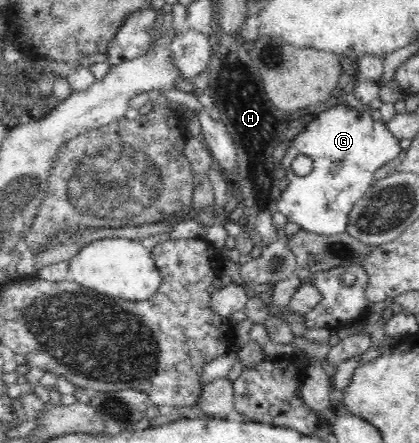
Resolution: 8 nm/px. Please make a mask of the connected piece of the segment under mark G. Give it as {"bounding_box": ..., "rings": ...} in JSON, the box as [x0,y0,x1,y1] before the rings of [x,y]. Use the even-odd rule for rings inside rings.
{"bounding_box":[277,104,403,236],"rings":[[[343,104],[315,114],[312,121],[290,141],[290,146],[279,165],[282,175],[288,178],[288,186],[281,193],[282,198],[278,199],[277,210],[286,215],[290,222],[299,224],[301,230],[306,232],[328,236],[346,233],[349,212],[372,186],[375,181],[373,174],[401,152],[403,151],[400,148],[400,139],[388,131],[384,122],[373,120],[370,112],[360,112]],[[300,154],[310,156],[313,160],[313,169],[305,176],[295,175],[290,167],[292,160]]]}

